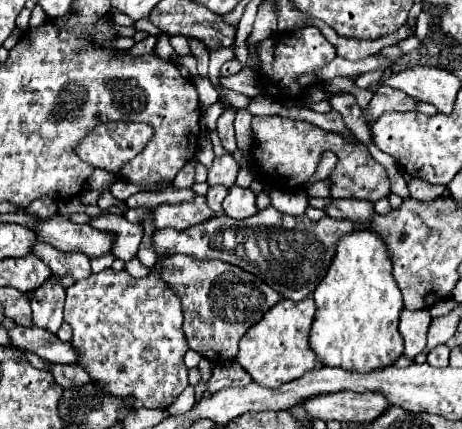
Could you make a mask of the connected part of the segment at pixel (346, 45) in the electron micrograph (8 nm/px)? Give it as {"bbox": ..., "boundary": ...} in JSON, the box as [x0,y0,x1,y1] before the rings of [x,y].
{"bbox":[308,16,412,59],"boundary":[[[310,16],[308,25],[315,25],[324,33],[324,37],[336,47],[338,55],[346,57],[346,59],[362,59],[368,57],[370,53],[378,53],[384,47],[390,47],[394,43],[398,43],[400,39],[406,39],[412,31],[408,29],[408,25],[402,25],[396,33],[388,35],[388,37],[380,37],[380,39],[356,39],[356,37],[344,37],[338,35],[330,25],[326,25],[324,21]]]}

